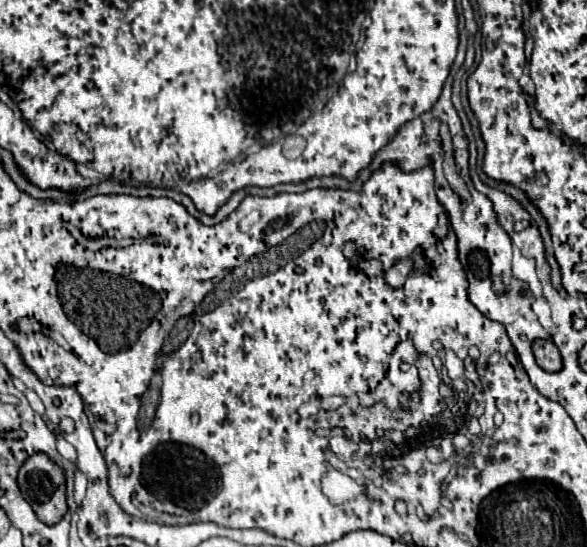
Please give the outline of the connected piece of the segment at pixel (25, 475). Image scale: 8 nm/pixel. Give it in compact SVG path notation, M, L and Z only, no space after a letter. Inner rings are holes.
M38 452L26 458L18 472L18 486L44 524L56 524L66 514L66 476L48 454Z

